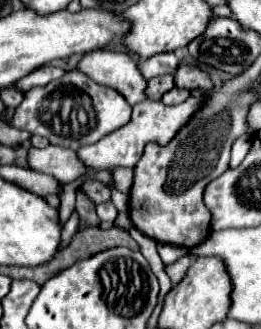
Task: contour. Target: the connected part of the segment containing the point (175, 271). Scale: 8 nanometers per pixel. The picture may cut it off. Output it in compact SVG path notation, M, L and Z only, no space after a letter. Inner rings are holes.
M181 257L181 259L177 259L173 265L167 265L165 271L167 271L167 275L171 277L171 283L177 285L177 283L185 277L185 273L187 273L189 267L191 267L191 257Z

